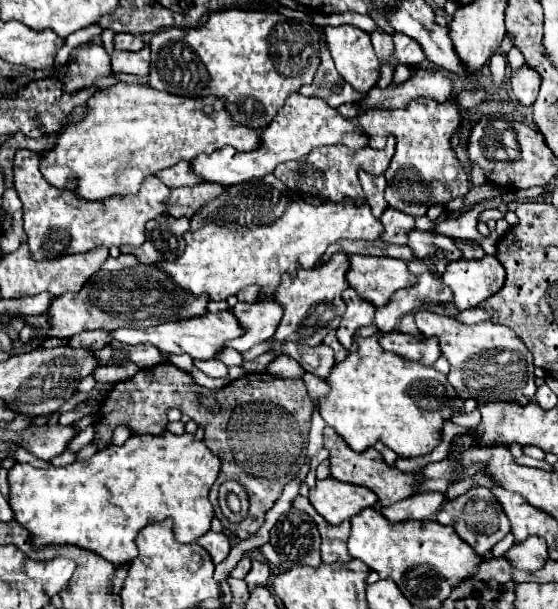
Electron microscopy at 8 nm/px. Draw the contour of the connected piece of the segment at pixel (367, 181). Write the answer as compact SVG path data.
M364 170L358 172L358 178L360 178L362 190L364 190L364 194L366 194L366 202L368 202L370 208L372 208L372 214L374 214L376 218L380 218L382 212L386 210L386 200L384 200L386 178L384 178L384 176L368 174L368 172L364 172Z

